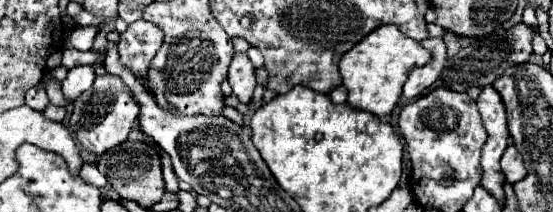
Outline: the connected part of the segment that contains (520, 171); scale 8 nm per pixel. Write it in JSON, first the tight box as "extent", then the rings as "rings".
{"extent":[501,146,525,184],"rings":[[[507,146],[503,158],[501,158],[501,170],[505,174],[505,180],[509,184],[515,184],[519,180],[525,178],[525,166],[523,166],[523,160],[521,160],[521,154],[515,150],[515,146]]]}

